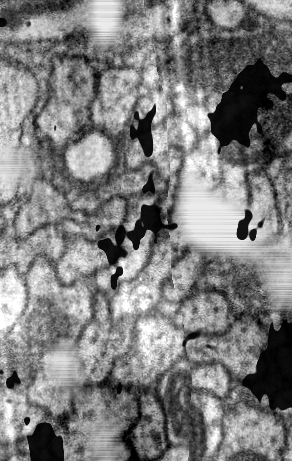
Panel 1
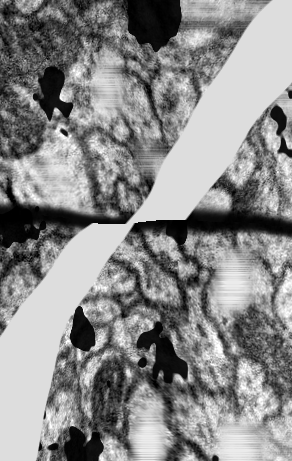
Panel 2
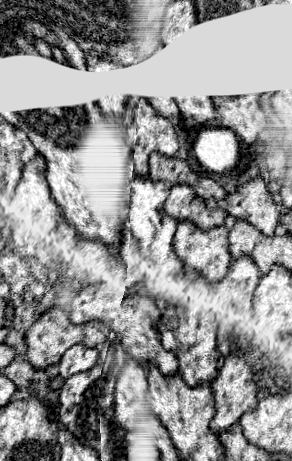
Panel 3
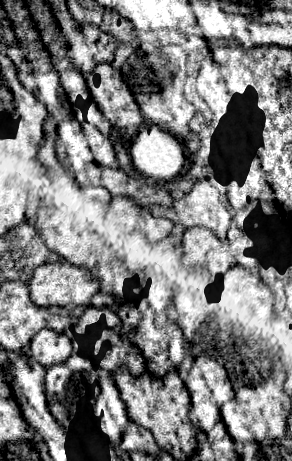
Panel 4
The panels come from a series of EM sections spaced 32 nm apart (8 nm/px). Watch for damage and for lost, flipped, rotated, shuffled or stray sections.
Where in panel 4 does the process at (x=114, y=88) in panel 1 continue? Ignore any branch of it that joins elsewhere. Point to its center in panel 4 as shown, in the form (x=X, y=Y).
(x=105, y=83)

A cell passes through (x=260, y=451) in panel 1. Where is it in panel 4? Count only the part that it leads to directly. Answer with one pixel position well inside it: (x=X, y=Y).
(x=6, y=449)

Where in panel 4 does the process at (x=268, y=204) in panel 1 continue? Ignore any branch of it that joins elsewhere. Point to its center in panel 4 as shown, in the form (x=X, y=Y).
(x=4, y=205)

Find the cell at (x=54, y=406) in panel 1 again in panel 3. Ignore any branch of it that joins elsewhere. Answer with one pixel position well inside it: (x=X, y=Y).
(x=234, y=395)

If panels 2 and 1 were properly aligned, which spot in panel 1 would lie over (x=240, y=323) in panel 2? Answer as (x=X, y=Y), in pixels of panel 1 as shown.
(x=60, y=319)

